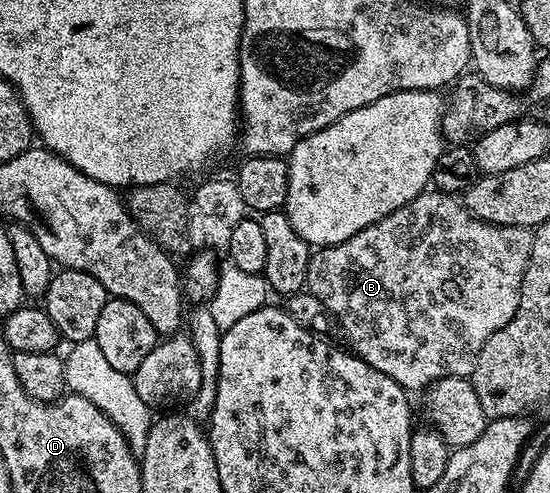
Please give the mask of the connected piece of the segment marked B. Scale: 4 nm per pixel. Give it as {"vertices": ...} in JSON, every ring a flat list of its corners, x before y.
{"vertices":[[426,191,411,199,411,203,399,207,399,211,391,211,391,215,363,227,363,231,351,235,351,239,338,245,318,248,310,256,305,284,307,292,315,299,321,300,335,318,336,324,341,324,341,329,349,340,348,348,356,356,375,367,375,371,391,375,391,379,395,379,395,383,399,383,407,391,421,388,424,390,444,377,468,378,475,367,475,359,479,359,479,351,483,351,483,343,487,343,487,339,491,339,491,335,495,335,499,327,507,327,507,323,511,323,519,307,519,291,532,246,533,235,530,230,518,225,492,225,481,221,475,214,467,212,464,204,456,196,440,191]]}

